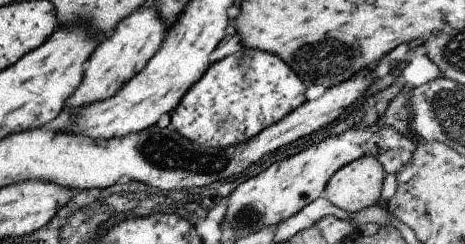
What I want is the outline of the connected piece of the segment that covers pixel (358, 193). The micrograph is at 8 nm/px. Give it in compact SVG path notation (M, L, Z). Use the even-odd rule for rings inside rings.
M360 157L330 177L322 197L334 207L356 215L368 207L378 205L384 179L384 165L376 157Z

